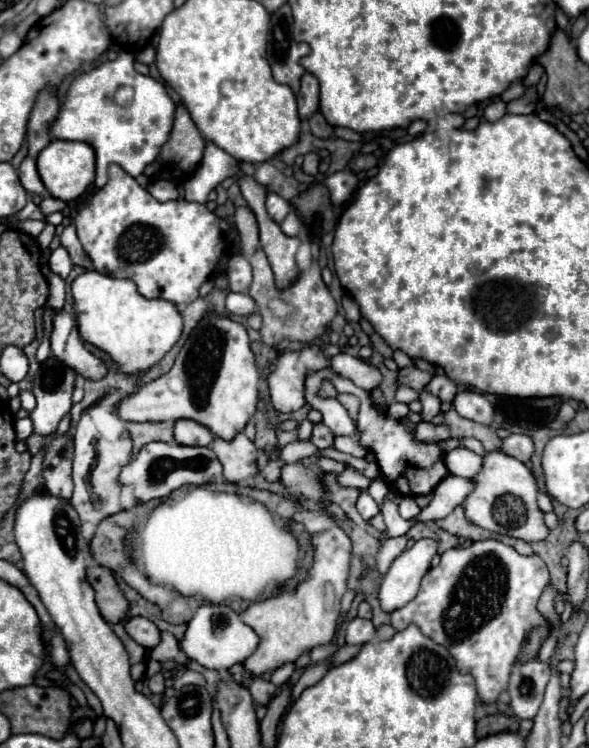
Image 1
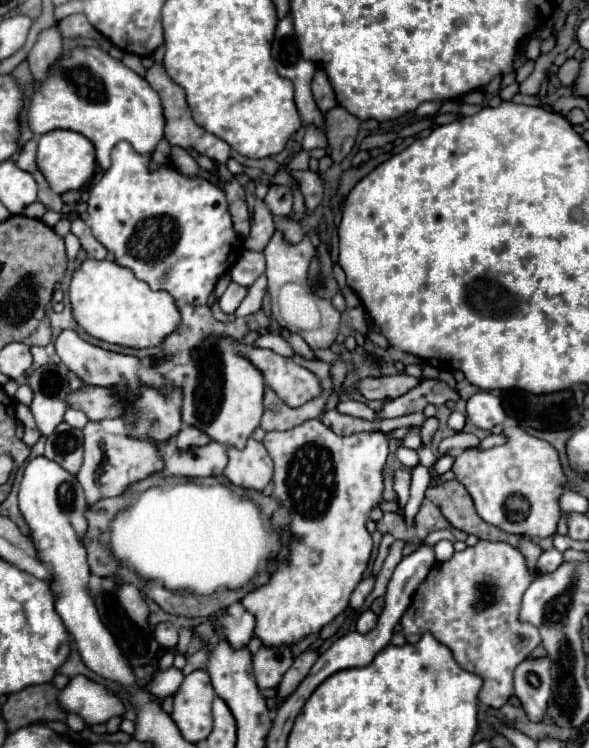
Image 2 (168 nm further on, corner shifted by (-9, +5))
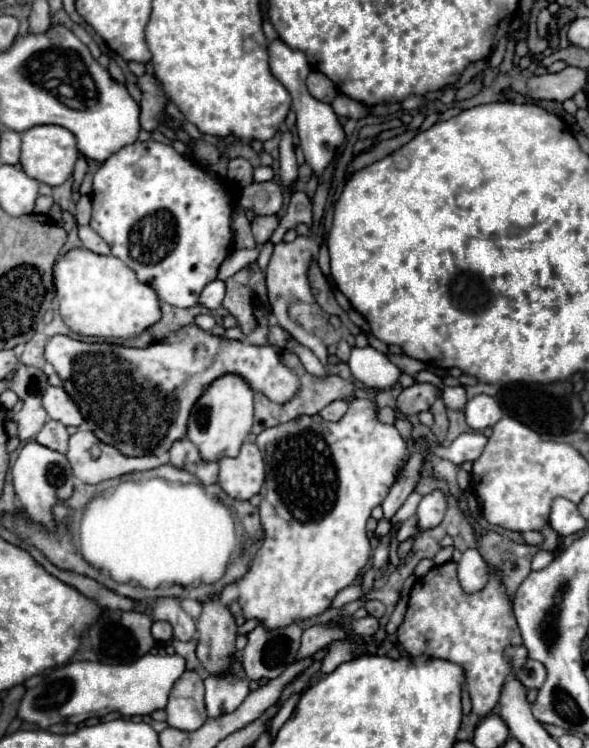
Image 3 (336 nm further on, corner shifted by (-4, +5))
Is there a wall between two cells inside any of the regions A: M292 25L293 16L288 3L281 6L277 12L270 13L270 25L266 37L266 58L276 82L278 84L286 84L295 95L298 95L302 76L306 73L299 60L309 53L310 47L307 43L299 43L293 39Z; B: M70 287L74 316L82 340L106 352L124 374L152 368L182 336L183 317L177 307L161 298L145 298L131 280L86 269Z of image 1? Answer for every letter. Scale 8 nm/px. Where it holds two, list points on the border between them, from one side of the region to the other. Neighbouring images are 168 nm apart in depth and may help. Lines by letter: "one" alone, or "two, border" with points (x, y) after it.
A: one
B: one

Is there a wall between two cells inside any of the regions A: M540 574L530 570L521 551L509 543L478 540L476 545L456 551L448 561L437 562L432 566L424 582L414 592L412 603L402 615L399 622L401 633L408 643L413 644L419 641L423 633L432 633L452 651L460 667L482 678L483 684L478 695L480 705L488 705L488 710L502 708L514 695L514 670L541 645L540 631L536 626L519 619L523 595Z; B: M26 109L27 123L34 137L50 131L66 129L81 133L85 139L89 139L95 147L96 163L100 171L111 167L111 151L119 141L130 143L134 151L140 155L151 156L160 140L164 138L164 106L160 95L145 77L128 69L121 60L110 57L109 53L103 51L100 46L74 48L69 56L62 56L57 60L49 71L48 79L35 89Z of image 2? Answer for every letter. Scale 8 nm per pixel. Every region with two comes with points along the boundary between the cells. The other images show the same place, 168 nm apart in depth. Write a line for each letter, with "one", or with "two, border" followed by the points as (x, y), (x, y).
A: one
B: one

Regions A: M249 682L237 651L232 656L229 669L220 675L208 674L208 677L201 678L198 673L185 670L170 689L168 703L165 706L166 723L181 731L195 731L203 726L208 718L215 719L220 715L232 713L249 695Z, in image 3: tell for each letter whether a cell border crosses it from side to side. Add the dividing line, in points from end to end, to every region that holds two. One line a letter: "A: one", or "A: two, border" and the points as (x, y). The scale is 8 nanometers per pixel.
A: two, border (204, 678), (203, 700), (208, 717)

